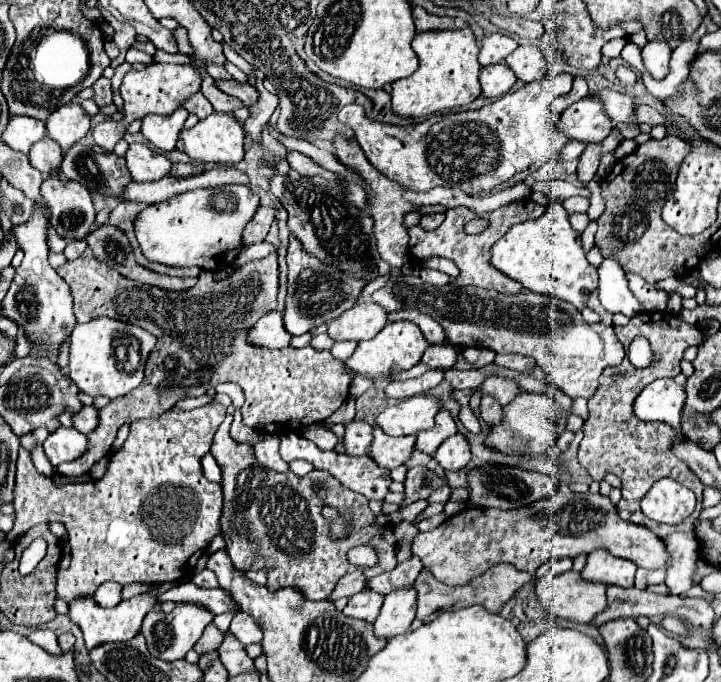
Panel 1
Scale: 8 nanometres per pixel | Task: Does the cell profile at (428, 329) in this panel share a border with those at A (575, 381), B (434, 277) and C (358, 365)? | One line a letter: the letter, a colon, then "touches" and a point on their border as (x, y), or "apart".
A: touches (427, 315)
B: apart
C: touches (413, 323)

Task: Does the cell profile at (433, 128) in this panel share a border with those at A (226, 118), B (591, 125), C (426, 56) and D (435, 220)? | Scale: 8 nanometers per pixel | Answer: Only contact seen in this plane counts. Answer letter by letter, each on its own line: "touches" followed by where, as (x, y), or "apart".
A: apart
B: touches (557, 127)
C: touches (435, 112)
D: apart

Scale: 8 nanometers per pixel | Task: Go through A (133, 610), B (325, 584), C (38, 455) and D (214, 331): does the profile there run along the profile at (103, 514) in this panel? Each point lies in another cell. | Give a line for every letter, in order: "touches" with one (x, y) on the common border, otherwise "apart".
A: touches (80, 596)
B: touches (222, 507)
C: touches (36, 468)
D: touches (150, 418)

